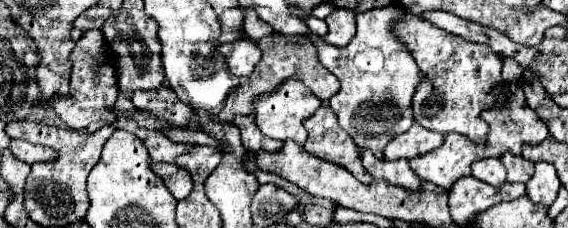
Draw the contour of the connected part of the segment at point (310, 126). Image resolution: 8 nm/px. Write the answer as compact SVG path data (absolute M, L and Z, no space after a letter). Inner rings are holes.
M320 107L312 117L304 121L304 127L308 131L304 149L310 155L342 165L362 183L372 181L372 175L368 175L362 167L362 157L356 149L356 143L344 129L340 129L330 107Z

